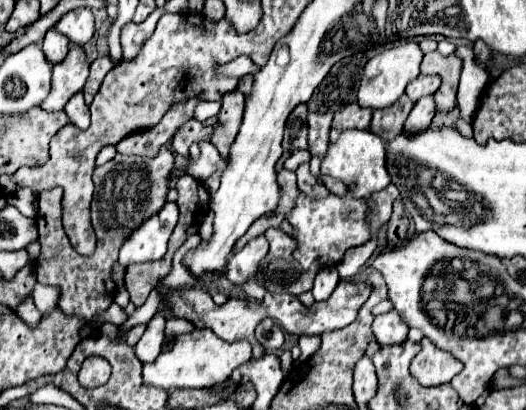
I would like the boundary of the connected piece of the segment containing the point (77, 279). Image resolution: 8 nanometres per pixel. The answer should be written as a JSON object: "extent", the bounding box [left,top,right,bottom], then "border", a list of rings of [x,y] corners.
{"extent":[35,147,173,319],"border":[[[161,147],[155,159],[139,159],[129,155],[115,155],[113,161],[103,167],[95,167],[93,183],[95,193],[91,201],[91,225],[97,235],[97,249],[93,255],[79,255],[61,225],[61,199],[63,189],[53,187],[39,195],[37,209],[37,229],[41,253],[35,259],[35,275],[43,285],[61,287],[61,295],[57,307],[67,315],[79,315],[83,319],[91,319],[93,315],[105,311],[113,303],[115,283],[111,281],[111,265],[117,261],[119,247],[131,235],[143,219],[155,215],[165,205],[165,195],[169,191],[167,177],[173,169],[173,153]]]}

